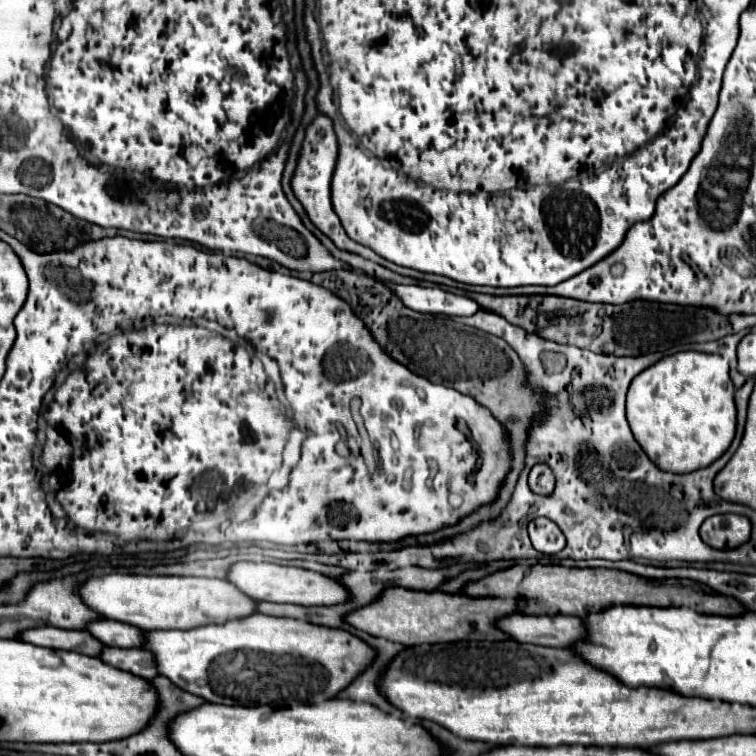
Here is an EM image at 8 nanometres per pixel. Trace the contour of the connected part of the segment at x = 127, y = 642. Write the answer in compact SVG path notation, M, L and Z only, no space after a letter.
M96 619L86 625L86 631L94 639L100 639L100 643L112 645L112 647L140 647L144 641L142 629L120 623L120 621Z

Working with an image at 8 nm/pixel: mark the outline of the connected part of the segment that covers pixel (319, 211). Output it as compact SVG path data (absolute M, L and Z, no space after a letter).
M318 115L318 117L310 123L310 127L306 129L306 139L304 139L304 145L302 145L302 155L300 155L298 169L296 169L294 179L292 179L292 189L294 189L296 197L302 201L302 205L304 205L304 209L306 209L310 221L312 221L324 235L328 235L338 249L346 249L346 251L350 251L350 253L358 253L358 255L362 255L362 257L366 257L366 259L370 259L370 261L386 267L386 259L384 259L384 257L376 255L370 247L364 247L364 245L352 241L352 239L346 235L346 231L344 231L344 227L342 227L342 223L340 223L340 219L338 219L338 215L336 215L336 211L334 211L334 207L332 207L330 183L332 183L334 169L336 169L336 161L338 161L338 141L336 141L336 133L334 133L334 123L332 123L332 119L328 119L326 115Z

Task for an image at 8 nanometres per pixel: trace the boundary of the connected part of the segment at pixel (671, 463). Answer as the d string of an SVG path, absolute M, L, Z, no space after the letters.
M682 351L660 359L658 363L636 375L636 379L632 379L626 401L628 423L636 441L642 445L646 455L654 463L658 463L662 471L690 473L694 469L708 467L730 447L736 431L736 403L734 403L736 387L728 371L730 371L728 361L722 355Z

